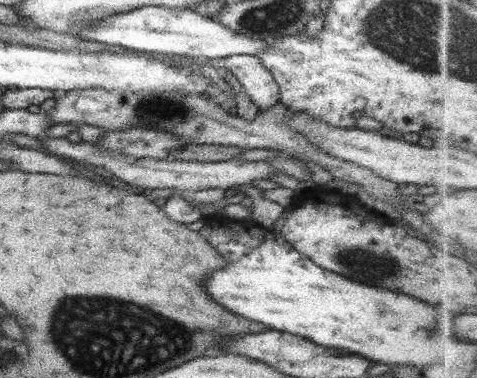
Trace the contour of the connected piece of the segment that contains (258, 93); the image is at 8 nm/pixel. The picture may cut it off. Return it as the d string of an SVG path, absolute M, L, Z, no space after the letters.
M233 55L211 59L211 64L219 70L221 76L225 75L227 71L231 71L259 109L267 110L279 103L280 87L272 73L256 55Z

